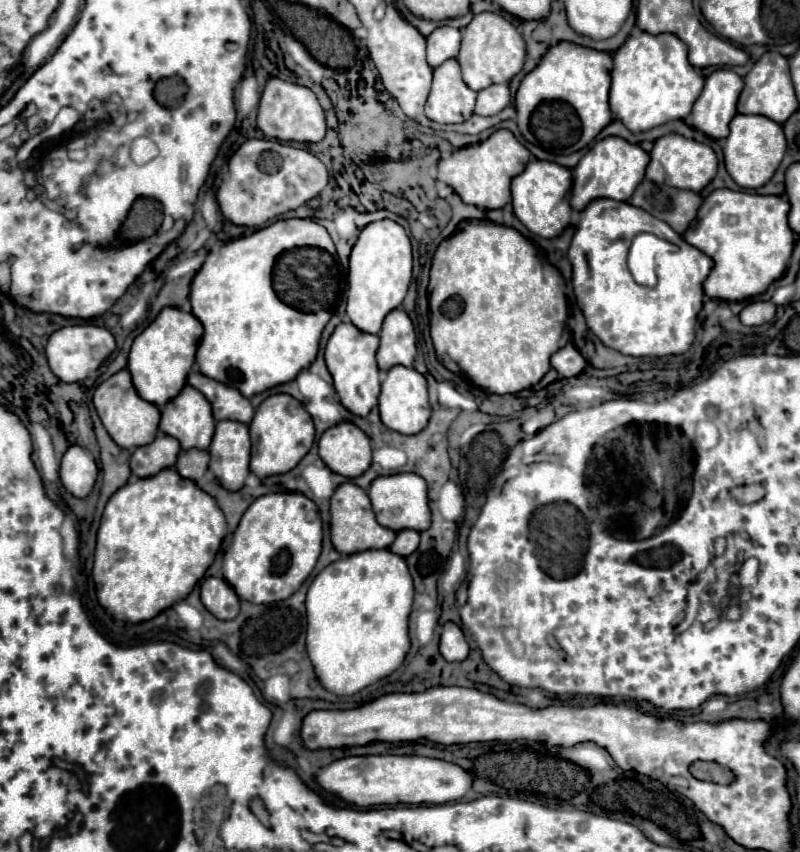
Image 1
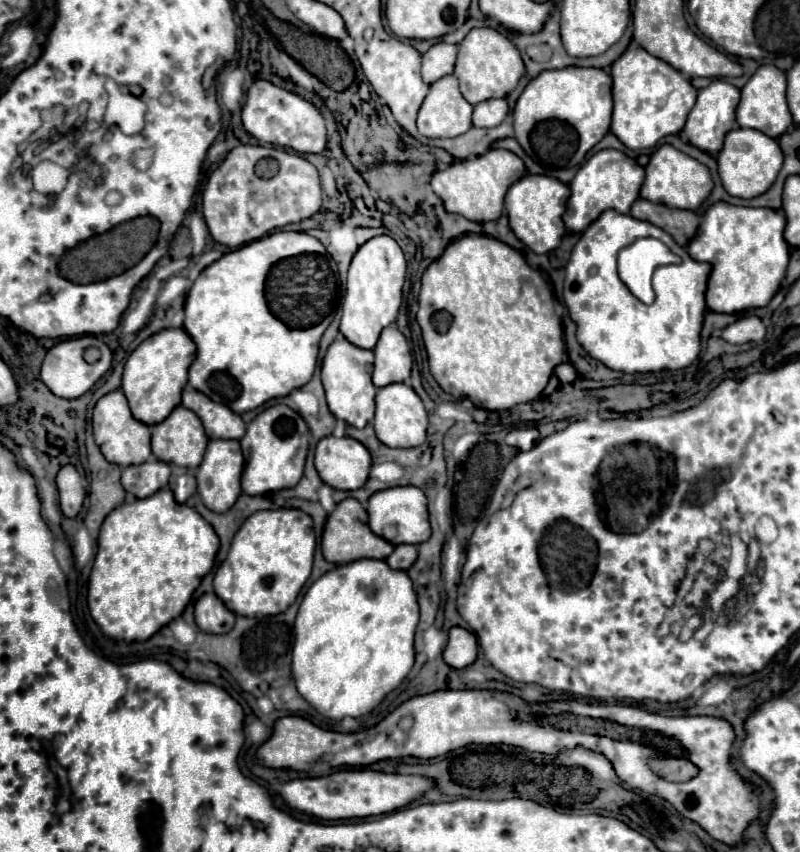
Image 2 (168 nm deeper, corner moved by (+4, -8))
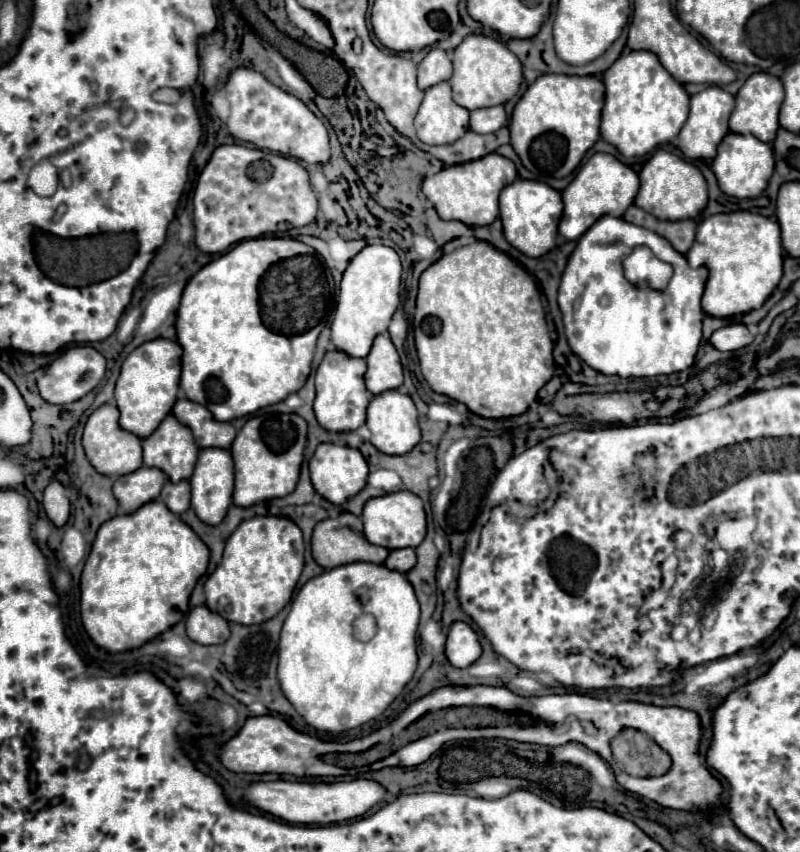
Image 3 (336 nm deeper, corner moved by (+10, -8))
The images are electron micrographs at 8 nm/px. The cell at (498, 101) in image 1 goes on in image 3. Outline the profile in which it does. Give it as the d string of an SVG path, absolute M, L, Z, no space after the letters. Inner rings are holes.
M503 105L475 109L471 113L471 123L469 125L475 133L493 133L493 131L505 127L507 125L507 115L505 115Z

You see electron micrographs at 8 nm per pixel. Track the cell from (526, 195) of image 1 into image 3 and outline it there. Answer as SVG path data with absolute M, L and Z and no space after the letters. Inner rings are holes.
M517 179L515 183L511 183L509 187L501 191L499 207L501 207L501 221L503 221L505 237L515 249L525 253L527 257L541 257L555 247L557 225L563 211L559 191L555 191L543 181Z

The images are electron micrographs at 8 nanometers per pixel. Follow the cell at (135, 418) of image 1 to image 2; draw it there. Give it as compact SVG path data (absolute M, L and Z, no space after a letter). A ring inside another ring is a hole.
M117 389L101 397L93 409L93 437L97 447L101 449L103 457L109 463L115 463L119 467L129 467L129 465L139 465L145 463L151 457L151 429L149 425L133 419L125 395Z

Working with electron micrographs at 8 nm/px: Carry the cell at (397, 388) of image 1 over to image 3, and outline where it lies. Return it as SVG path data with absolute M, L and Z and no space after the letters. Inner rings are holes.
M385 391L385 395L375 395L367 407L367 427L371 431L371 443L387 455L405 455L421 441L421 431L417 423L417 407L413 399L399 391Z

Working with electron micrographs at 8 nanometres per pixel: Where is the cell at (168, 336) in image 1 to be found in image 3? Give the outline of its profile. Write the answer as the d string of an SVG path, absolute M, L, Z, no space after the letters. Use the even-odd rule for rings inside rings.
M153 339L129 353L121 365L121 375L115 387L115 403L121 411L119 425L125 431L145 439L171 413L179 391L181 375L181 345L171 339Z

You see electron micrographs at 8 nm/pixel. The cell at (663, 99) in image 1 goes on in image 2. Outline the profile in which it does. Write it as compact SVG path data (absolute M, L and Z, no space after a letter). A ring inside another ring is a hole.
M641 47L627 49L613 65L613 121L611 133L629 149L653 147L667 135L677 135L685 127L687 113L695 105L697 89L669 63L649 55Z

